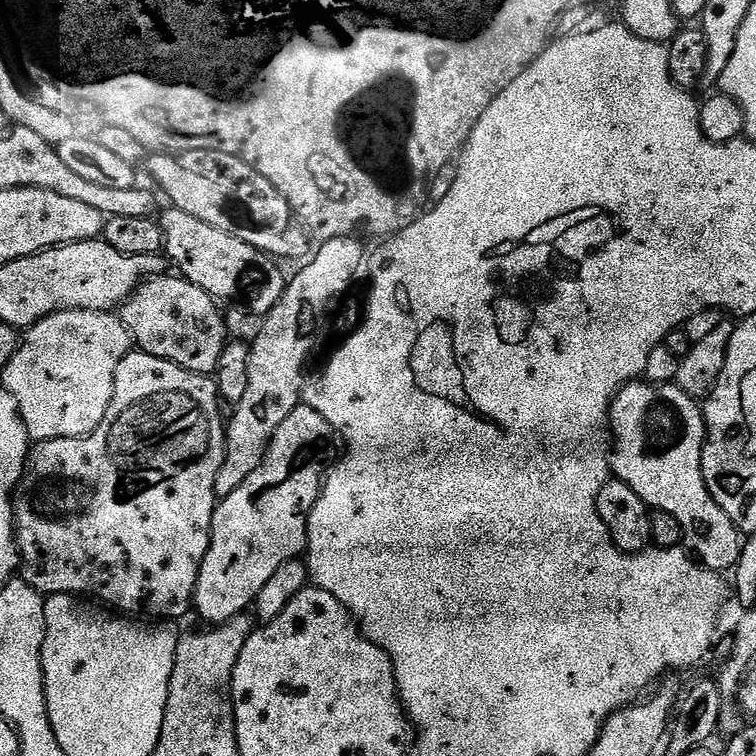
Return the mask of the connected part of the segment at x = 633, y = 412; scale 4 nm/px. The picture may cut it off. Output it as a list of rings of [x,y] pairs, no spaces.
[[[641,378],[624,385],[620,393],[614,398],[612,408],[608,412],[610,425],[610,468],[615,479],[626,482],[648,503],[649,509],[666,514],[674,514],[684,531],[683,543],[694,553],[695,559],[703,567],[724,574],[735,569],[739,562],[742,547],[742,533],[736,529],[734,522],[714,502],[710,490],[702,474],[702,450],[704,449],[704,410],[698,400],[675,383],[650,384]]]

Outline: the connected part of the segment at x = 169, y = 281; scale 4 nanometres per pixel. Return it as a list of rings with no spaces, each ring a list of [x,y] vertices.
[[[161,274],[145,280],[119,309],[120,321],[131,334],[135,347],[142,352],[162,358],[166,362],[174,362],[200,376],[215,373],[218,362],[222,358],[222,350],[230,339],[228,328],[224,325],[224,316],[220,313],[221,305],[212,299],[206,290],[194,286],[179,274]]]

